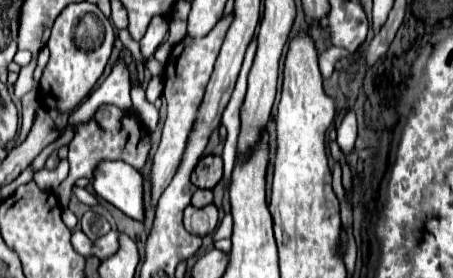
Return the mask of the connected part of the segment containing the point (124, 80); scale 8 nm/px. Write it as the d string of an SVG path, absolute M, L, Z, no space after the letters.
M122 57L114 63L112 73L106 77L106 81L104 81L78 109L74 109L74 111L70 113L66 133L64 133L52 147L68 145L68 143L72 141L72 137L74 137L72 125L88 121L100 105L110 105L110 103L116 105L116 107L120 107L124 113L132 113L132 101L130 101L130 73L128 73L128 65L124 63Z

